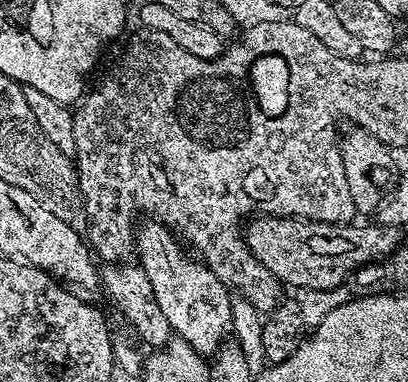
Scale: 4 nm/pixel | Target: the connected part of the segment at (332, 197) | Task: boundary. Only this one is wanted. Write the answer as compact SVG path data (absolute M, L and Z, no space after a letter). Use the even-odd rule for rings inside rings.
M295 19L286 22L258 22L249 24L244 34L239 34L240 42L237 45L229 44L221 57L215 57L213 61L198 59L198 55L190 55L190 51L182 51L170 35L162 31L154 31L143 27L137 28L137 33L128 41L124 49L124 58L108 72L102 81L92 88L77 102L73 108L74 119L74 143L76 155L74 158L77 166L77 176L80 179L80 190L84 197L84 210L86 226L86 241L93 254L104 263L114 265L124 263L133 258L135 252L135 230L138 211L153 211L151 213L158 221L168 226L169 230L183 238L189 246L193 245L195 256L218 275L218 279L229 291L235 291L239 296L248 300L253 307L259 311L271 311L280 304L282 300L282 282L270 273L251 254L245 241L245 230L242 226L246 219L253 215L268 214L276 217L303 217L305 221L325 221L331 225L348 223L353 220L354 210L352 208L352 196L346 179L346 171L342 167L342 155L340 154L340 137L336 129L336 108L340 113L348 113L348 63L350 57L343 61L332 61L330 47L322 43L312 41L310 31L302 27ZM146 177L163 183L172 189L162 197L146 197Z

